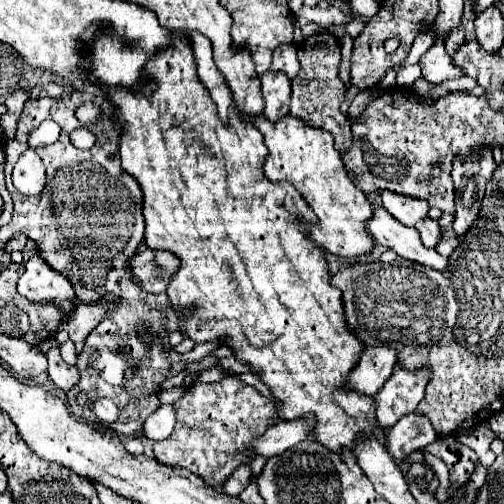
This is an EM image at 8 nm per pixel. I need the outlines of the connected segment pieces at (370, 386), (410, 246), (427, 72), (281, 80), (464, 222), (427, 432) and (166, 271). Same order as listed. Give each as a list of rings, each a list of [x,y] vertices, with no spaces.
[[[368,347],[350,373],[348,389],[354,389],[362,395],[376,395],[392,375],[396,361],[398,359],[392,347]]]
[[[374,207],[374,215],[366,223],[366,229],[370,231],[376,243],[396,251],[408,261],[432,267],[436,271],[444,271],[448,267],[448,257],[442,257],[436,249],[424,247],[418,231],[414,227],[402,227],[402,223],[390,219],[384,207]]]
[[[436,41],[436,45],[432,49],[428,49],[420,61],[418,61],[420,69],[422,69],[422,77],[428,83],[442,83],[446,79],[452,77],[462,77],[464,73],[452,63],[452,57],[446,53],[445,44],[442,41]]]
[[[268,71],[260,75],[260,81],[262,81],[262,97],[266,103],[264,109],[266,119],[278,121],[286,117],[290,107],[290,79],[282,73]]]
[[[482,149],[480,155],[482,157],[470,157],[468,161],[458,159],[458,163],[454,161],[452,167],[452,179],[456,187],[456,219],[452,223],[452,229],[458,239],[466,233],[466,229],[470,229],[470,223],[474,223],[474,219],[478,217],[478,207],[482,203],[486,183],[496,169],[490,151]]]
[[[414,411],[410,415],[404,415],[394,427],[390,427],[388,437],[386,437],[386,447],[388,453],[394,457],[398,463],[406,455],[410,455],[416,449],[424,449],[436,439],[436,431],[426,419],[426,415]]]
[[[138,251],[128,263],[132,279],[136,279],[148,293],[164,293],[168,275],[174,273],[178,265],[180,261],[168,251]]]

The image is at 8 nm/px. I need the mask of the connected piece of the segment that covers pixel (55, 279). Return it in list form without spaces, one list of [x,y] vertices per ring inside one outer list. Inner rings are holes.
[[[31,257],[25,265],[25,272],[17,283],[17,291],[38,305],[56,305],[66,315],[76,309],[76,295],[72,283],[56,273],[42,257]]]

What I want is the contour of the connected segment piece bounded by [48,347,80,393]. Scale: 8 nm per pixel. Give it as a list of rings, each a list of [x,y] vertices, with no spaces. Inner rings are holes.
[[[52,347],[48,351],[48,375],[54,381],[54,385],[58,389],[62,389],[64,393],[70,391],[72,387],[76,387],[78,381],[80,381],[78,369],[68,365],[68,363],[64,363],[62,357],[60,357],[60,351],[56,347]]]

